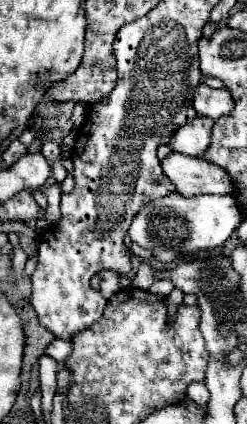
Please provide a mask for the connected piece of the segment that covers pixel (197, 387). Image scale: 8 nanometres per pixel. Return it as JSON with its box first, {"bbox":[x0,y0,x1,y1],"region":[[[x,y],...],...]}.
{"bbox":[188,382,210,406],"region":[[[194,382],[188,386],[188,398],[192,402],[196,402],[198,406],[206,406],[210,400],[210,392],[206,390],[206,386],[202,382]]]}

